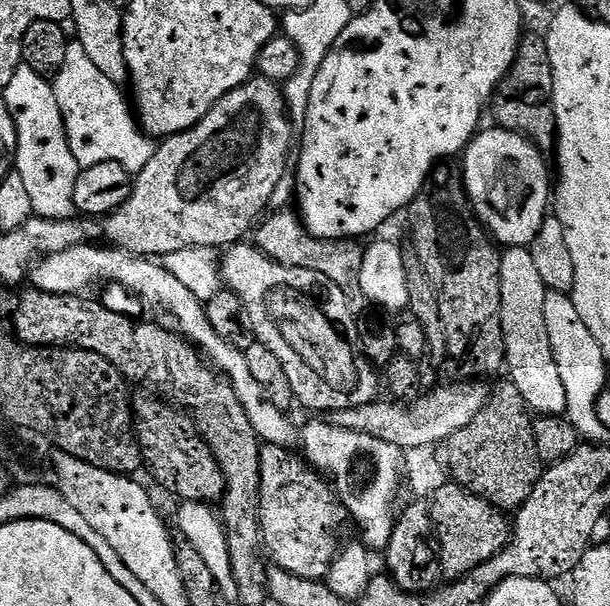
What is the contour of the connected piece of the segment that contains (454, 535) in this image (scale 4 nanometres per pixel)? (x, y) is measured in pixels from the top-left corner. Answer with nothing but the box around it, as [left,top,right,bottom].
[428,483,511,580]

